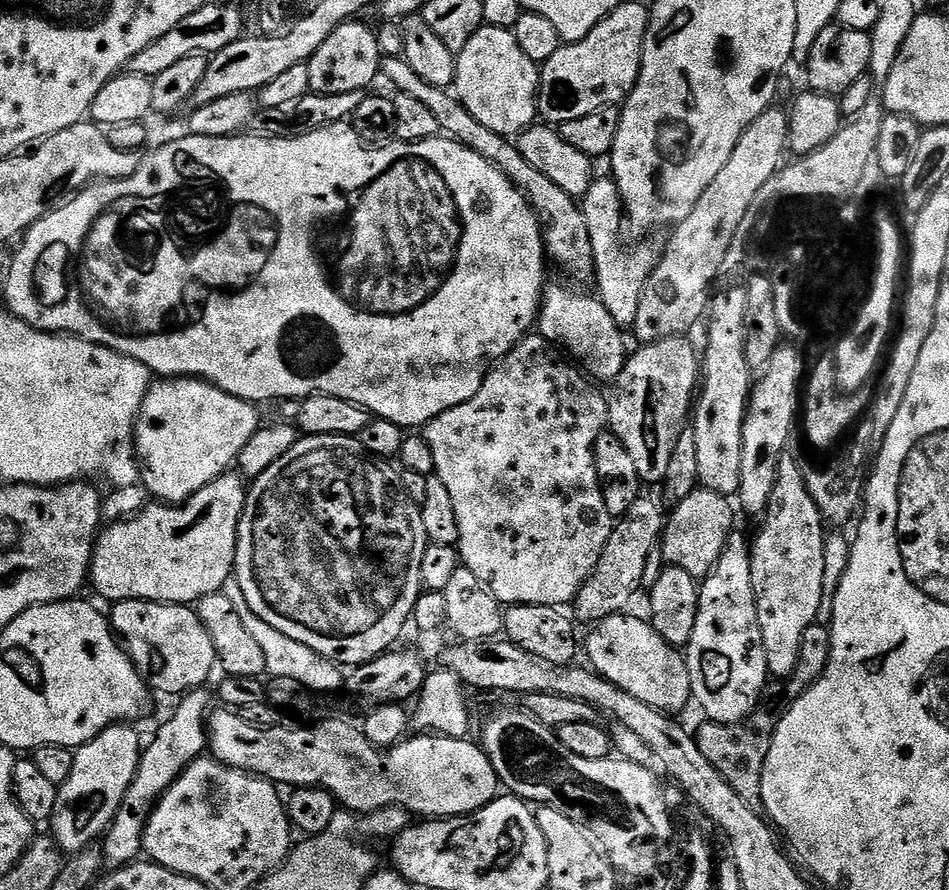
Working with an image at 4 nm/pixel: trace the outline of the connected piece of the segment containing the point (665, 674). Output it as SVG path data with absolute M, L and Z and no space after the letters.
M617 614L601 620L585 640L583 637L582 652L588 655L591 671L614 682L614 686L626 690L626 694L639 698L654 710L680 714L676 712L693 703L687 659L681 649L668 644L647 619L628 615Z

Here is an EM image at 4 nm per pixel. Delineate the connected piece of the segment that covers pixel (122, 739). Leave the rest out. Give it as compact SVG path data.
M128 722L112 724L97 734L91 742L75 749L74 770L64 784L59 785L60 793L56 813L50 821L51 835L65 853L80 852L91 848L103 837L112 824L126 786L134 782L134 774L140 765L142 740Z

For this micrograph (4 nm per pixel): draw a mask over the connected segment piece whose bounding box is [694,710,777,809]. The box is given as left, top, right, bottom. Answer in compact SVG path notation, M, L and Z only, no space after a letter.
M757 710L747 720L739 724L717 724L715 722L704 722L700 729L695 729L694 735L698 750L706 757L706 762L726 778L730 784L730 790L742 798L755 809L761 807L760 803L760 775L766 762L766 754L770 750L770 742L776 733L775 715Z

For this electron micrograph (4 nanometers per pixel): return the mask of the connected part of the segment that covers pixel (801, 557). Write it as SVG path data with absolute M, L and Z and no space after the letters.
M791 458L781 460L778 478L774 486L774 494L768 503L768 511L763 513L762 519L759 521L761 524L760 529L756 532L756 537L751 537L750 540L750 574L752 575L752 585L754 586L754 594L756 595L758 626L762 630L762 646L766 650L766 666L773 677L781 676L781 678L787 678L792 675L793 670L796 669L798 658L800 657L802 638L806 634L806 630L809 626L817 623L819 616L816 615L820 612L820 603L822 603L823 600L825 603L826 600L826 592L824 596L824 567L828 564L827 558L824 557L824 530L826 530L826 524L820 517L818 506L814 504L814 500L812 500L810 494L807 492L806 482L803 481L803 476L804 473L800 464L796 465Z

